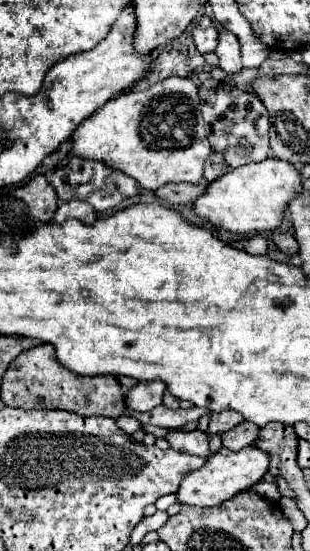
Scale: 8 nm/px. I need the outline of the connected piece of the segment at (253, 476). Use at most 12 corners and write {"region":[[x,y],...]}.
{"region":[[257,446],[221,448],[183,478],[181,504],[217,506],[269,472]]}

